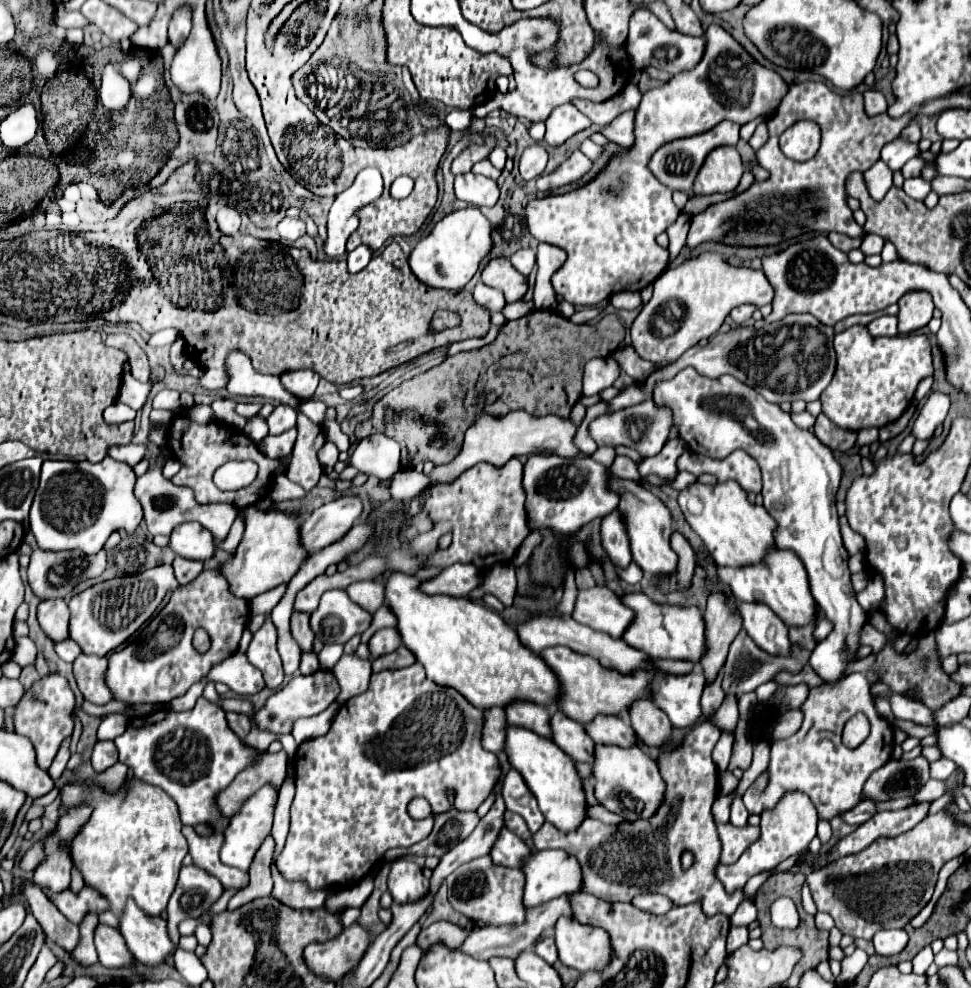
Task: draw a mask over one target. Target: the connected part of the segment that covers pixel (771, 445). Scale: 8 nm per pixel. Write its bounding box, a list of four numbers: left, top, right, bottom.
[654,368,868,684]

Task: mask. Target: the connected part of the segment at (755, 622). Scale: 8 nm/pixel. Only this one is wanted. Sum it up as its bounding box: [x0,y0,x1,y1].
[740,604,792,656]

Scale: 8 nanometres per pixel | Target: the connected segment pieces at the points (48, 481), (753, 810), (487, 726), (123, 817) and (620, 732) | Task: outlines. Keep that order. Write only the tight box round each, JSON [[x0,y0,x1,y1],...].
[[30,458,144,554],[744,774,768,814],[482,708,506,754],[60,776,188,918],[588,716,640,748]]

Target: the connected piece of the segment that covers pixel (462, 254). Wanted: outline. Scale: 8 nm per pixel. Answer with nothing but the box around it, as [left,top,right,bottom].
[408,208,494,292]

